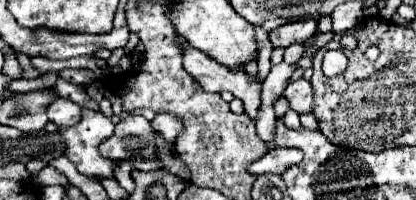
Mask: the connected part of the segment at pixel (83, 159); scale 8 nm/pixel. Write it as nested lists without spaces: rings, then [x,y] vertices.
[[[83,108],[81,120],[73,126],[59,128],[59,136],[65,142],[65,156],[77,166],[77,170],[91,178],[111,178],[115,160],[99,154],[99,144],[113,134],[113,122],[101,112]]]

